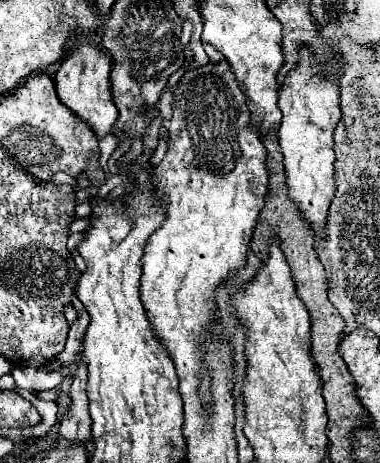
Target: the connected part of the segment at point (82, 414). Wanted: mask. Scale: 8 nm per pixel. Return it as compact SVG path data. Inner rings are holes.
M81 358L73 384L69 388L71 404L67 414L59 422L59 436L69 440L85 442L91 439L92 420L89 416L89 398L87 398L87 364Z

